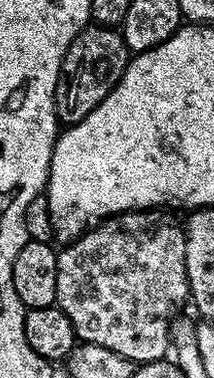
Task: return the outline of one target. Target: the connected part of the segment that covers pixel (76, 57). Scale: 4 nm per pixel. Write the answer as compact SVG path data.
M86 25L71 42L64 55L59 82L56 84L56 114L65 126L78 124L110 93L129 65L131 53L118 29L105 25Z

